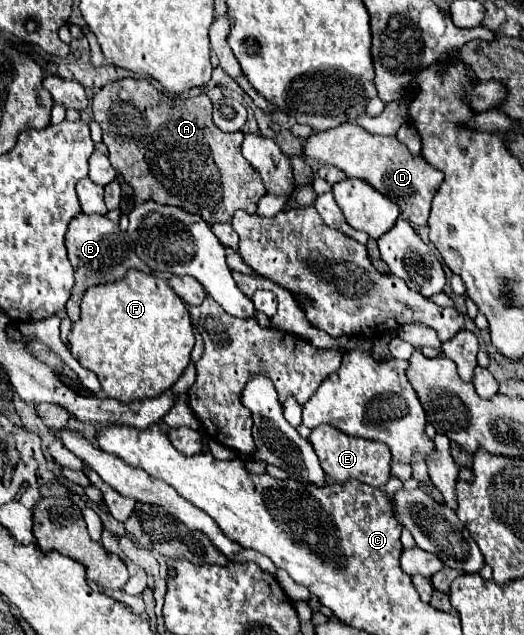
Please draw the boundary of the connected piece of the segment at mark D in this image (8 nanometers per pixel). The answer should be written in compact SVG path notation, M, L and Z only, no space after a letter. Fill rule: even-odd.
M342 124L332 130L314 132L304 146L304 154L316 162L338 166L346 176L356 176L370 182L378 192L400 206L404 218L416 226L426 226L430 204L440 188L444 174L432 168L422 156L410 154L410 150L394 136L378 136L362 130L358 124Z

